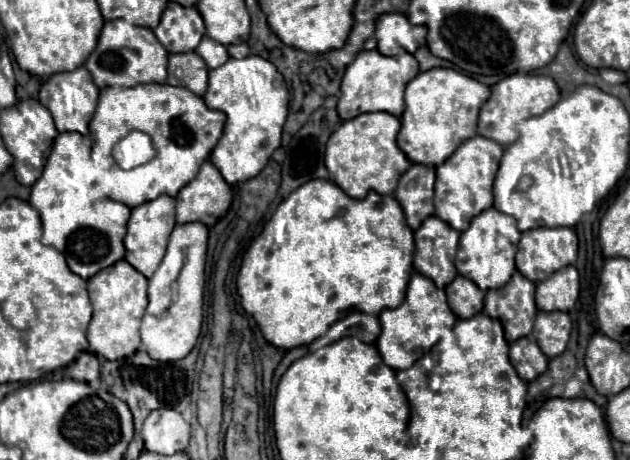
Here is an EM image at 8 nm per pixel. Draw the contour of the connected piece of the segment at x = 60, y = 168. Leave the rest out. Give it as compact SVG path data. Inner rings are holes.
M90 124L88 136L78 132L58 134L46 168L32 186L30 194L30 204L42 218L42 244L54 246L62 252L70 270L84 280L124 258L122 240L130 208L126 208L126 204L118 204L116 200L103 198L108 197L106 190L112 186L114 166L118 166L112 150L110 148L112 162L102 162L100 154L92 150Z

